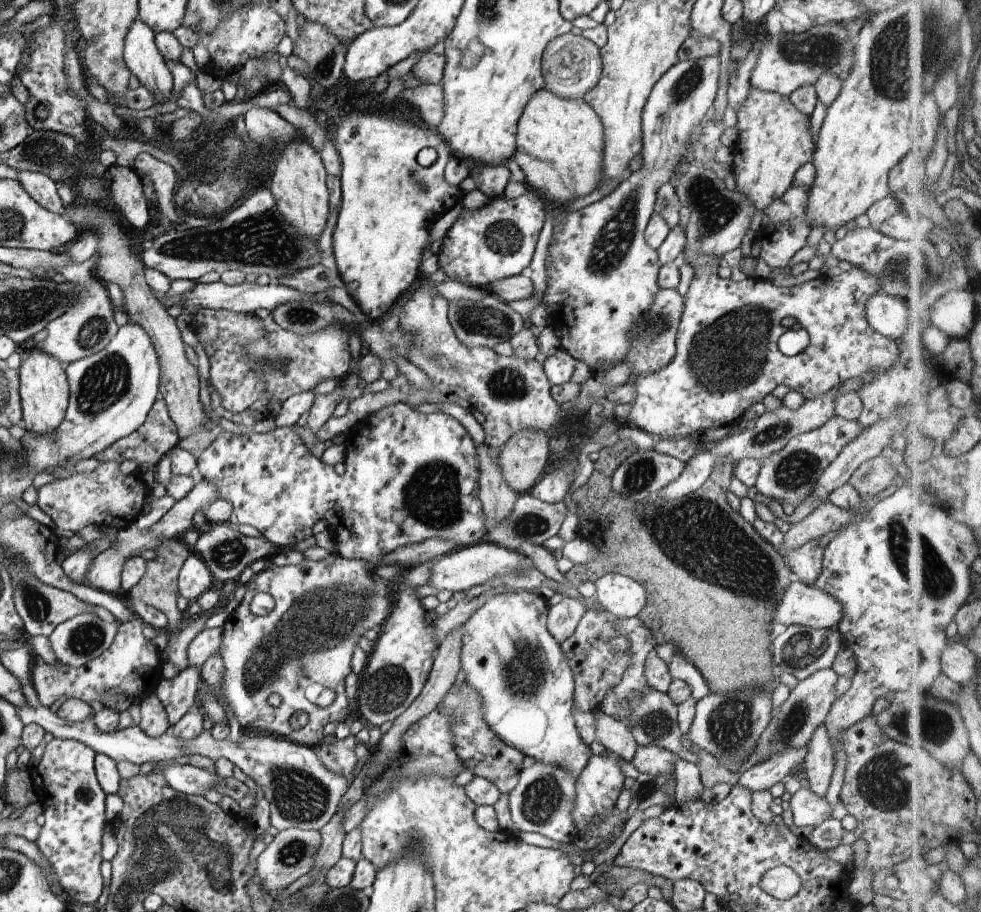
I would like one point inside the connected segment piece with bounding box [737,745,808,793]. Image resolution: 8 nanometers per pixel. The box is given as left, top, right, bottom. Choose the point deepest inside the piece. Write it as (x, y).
(761, 777)

